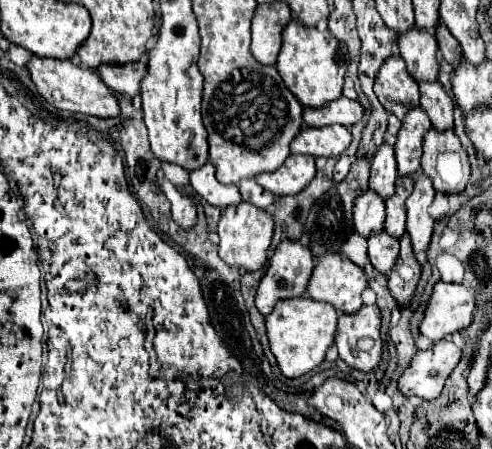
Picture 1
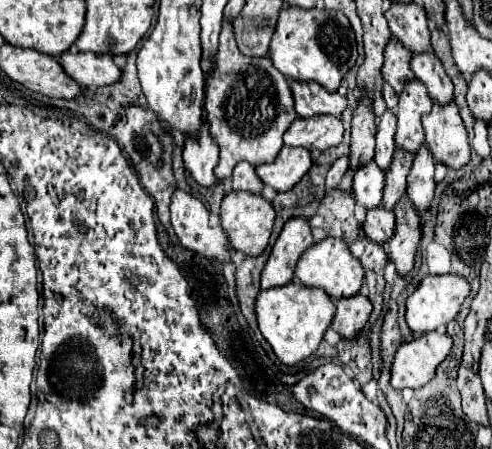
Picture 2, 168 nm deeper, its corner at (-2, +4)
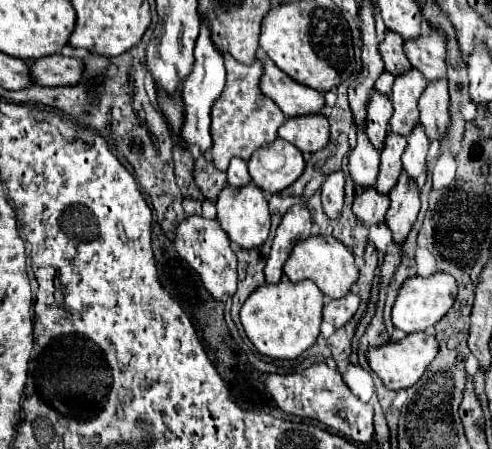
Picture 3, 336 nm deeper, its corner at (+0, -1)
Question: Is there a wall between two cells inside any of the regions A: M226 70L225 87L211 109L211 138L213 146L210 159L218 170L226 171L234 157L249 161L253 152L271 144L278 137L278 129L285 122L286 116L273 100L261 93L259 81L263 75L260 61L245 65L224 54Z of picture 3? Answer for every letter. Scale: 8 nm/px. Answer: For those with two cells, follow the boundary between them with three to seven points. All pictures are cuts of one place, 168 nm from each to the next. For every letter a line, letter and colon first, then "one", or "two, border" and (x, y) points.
A: one

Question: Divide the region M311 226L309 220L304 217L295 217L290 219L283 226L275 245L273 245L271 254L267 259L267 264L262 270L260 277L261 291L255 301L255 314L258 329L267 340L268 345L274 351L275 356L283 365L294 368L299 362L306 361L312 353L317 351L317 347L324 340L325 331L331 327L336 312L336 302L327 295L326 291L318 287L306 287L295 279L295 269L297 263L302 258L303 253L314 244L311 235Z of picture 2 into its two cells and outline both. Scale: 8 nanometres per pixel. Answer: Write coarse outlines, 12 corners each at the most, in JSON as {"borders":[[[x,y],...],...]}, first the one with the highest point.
{"borders":[[[309,220],[283,226],[260,277],[267,291],[295,280],[314,244]],[[298,280],[261,290],[258,329],[283,365],[324,340],[336,302]]]}

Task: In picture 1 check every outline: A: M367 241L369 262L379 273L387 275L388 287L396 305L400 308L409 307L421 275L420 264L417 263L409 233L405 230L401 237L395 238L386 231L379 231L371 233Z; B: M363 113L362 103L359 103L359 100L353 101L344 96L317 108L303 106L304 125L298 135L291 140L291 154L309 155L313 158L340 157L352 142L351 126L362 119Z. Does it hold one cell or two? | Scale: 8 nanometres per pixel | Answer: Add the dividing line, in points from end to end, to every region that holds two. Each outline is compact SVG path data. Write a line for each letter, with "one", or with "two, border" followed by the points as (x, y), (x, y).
A: two, border (398, 238), (397, 244), (399, 247), (397, 255), (387, 275)
B: two, border (304, 125), (325, 126), (337, 123), (349, 128)

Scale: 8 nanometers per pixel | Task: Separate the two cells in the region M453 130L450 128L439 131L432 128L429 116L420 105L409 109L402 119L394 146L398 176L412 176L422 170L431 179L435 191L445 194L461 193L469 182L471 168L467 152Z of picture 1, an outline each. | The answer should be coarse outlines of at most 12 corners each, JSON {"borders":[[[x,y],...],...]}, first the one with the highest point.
{"borders":[[[420,105],[405,114],[394,146],[398,176],[420,170],[431,120]],[[453,128],[423,137],[421,168],[435,191],[461,193],[467,152]]]}

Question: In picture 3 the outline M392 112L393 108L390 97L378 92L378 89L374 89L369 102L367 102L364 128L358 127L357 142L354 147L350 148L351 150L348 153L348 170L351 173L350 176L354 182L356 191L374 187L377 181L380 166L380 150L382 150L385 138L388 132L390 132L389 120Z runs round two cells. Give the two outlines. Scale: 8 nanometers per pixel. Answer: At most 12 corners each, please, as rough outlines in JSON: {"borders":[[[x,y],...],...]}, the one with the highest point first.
{"borders":[[[374,89],[367,102],[364,129],[382,150],[390,132],[390,97]],[[358,129],[348,153],[356,191],[374,187],[380,151]]]}

